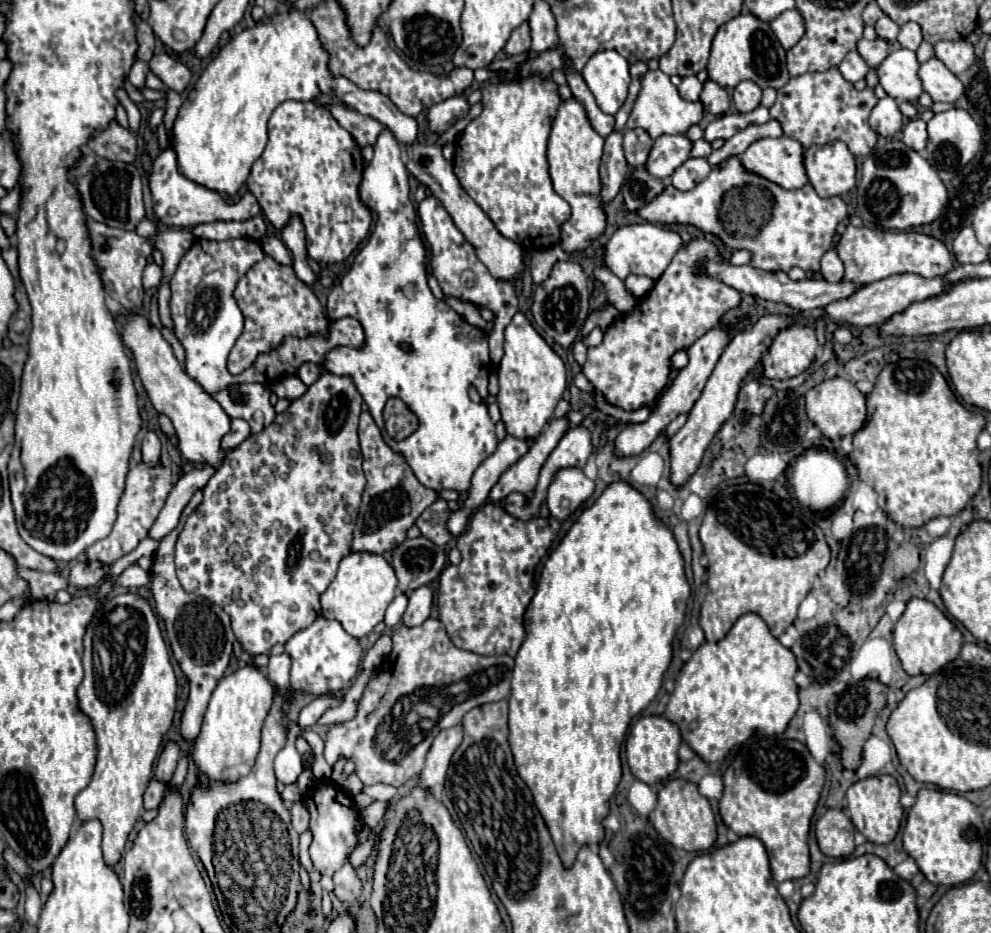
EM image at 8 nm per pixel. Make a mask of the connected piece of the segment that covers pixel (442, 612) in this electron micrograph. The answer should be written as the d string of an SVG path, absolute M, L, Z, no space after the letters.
M485 502L479 510L475 510L467 532L461 534L457 540L457 548L461 550L463 556L461 564L447 566L439 576L439 598L437 598L439 620L445 624L447 634L457 648L481 656L501 656L501 654L509 654L513 648L513 656L517 654L519 646L525 640L523 614L531 598L535 596L535 570L541 558L549 552L557 532L559 532L559 522L551 516L549 520L537 518L523 522L513 518L493 502Z

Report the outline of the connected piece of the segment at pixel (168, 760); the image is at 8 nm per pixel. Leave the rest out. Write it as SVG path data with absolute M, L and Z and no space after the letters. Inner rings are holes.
M167 742L159 760L157 760L157 768L155 768L155 778L163 780L165 784L169 784L173 772L175 772L175 766L177 766L177 760L181 756L181 748L177 742Z

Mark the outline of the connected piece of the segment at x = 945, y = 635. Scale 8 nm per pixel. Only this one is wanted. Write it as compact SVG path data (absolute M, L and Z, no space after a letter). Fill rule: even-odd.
M911 598L907 602L903 616L895 624L893 644L895 644L897 656L903 664L903 670L909 676L917 676L917 674L929 676L959 656L963 638L961 638L959 628L933 602L923 600L923 598Z

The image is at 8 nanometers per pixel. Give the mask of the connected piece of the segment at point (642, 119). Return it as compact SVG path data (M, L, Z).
M649 70L643 76L643 86L627 120L627 128L643 128L655 140L661 134L685 134L693 124L699 124L701 116L703 116L701 102L683 100L667 74L663 74L661 70Z

